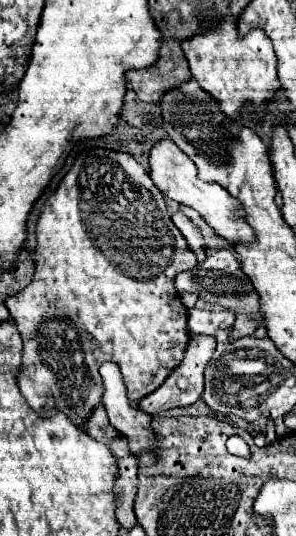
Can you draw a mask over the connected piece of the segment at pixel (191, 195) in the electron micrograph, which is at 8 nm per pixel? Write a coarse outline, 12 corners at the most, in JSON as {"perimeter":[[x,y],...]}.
{"perimeter":[[170,140],[148,156],[150,178],[170,200],[194,208],[230,244],[252,242],[238,200],[198,178]]}

